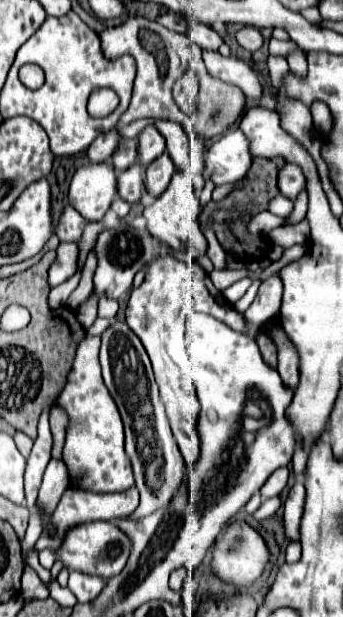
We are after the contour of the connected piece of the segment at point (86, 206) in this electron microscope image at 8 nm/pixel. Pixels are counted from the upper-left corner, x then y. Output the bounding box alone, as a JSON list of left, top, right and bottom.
[68,163,116,221]

